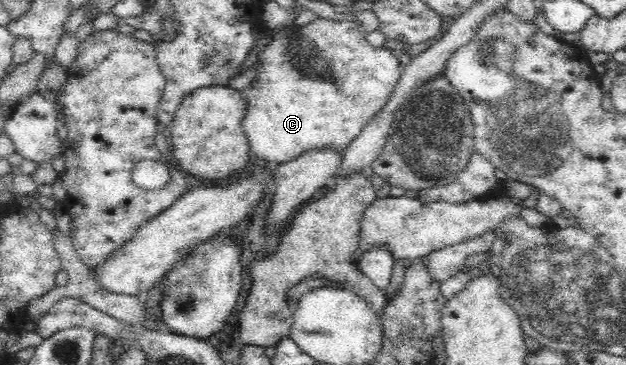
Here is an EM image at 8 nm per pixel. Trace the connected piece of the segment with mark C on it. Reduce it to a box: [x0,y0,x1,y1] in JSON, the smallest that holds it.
[242,18,402,166]

